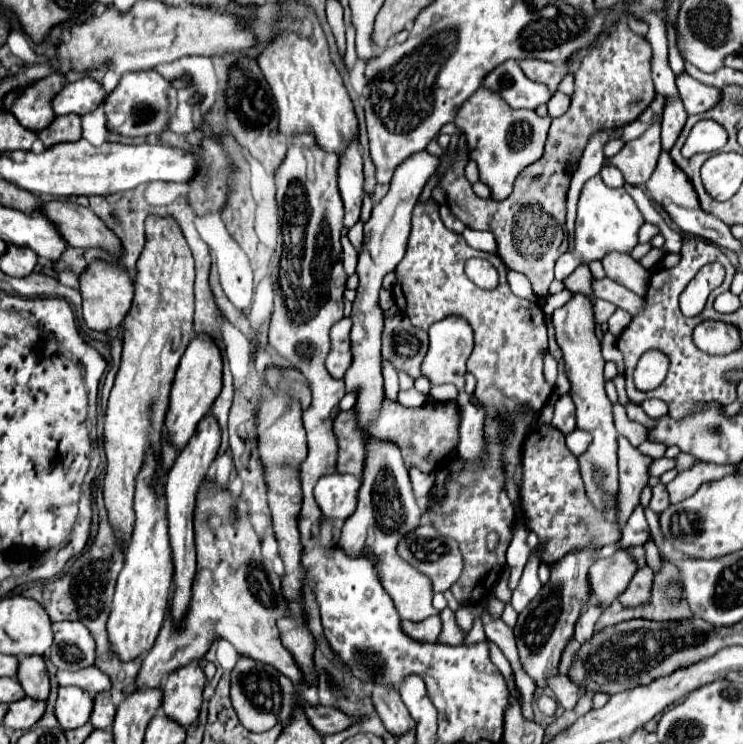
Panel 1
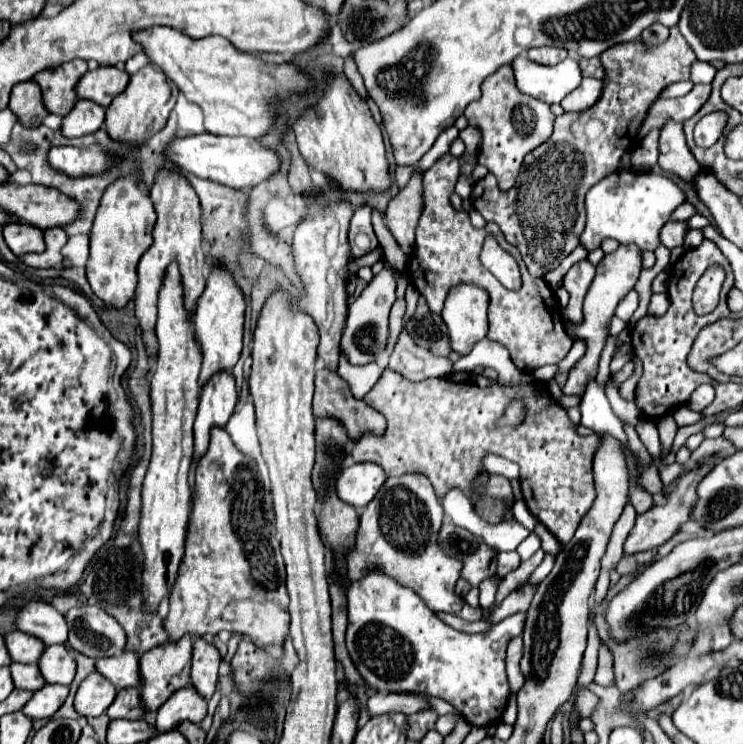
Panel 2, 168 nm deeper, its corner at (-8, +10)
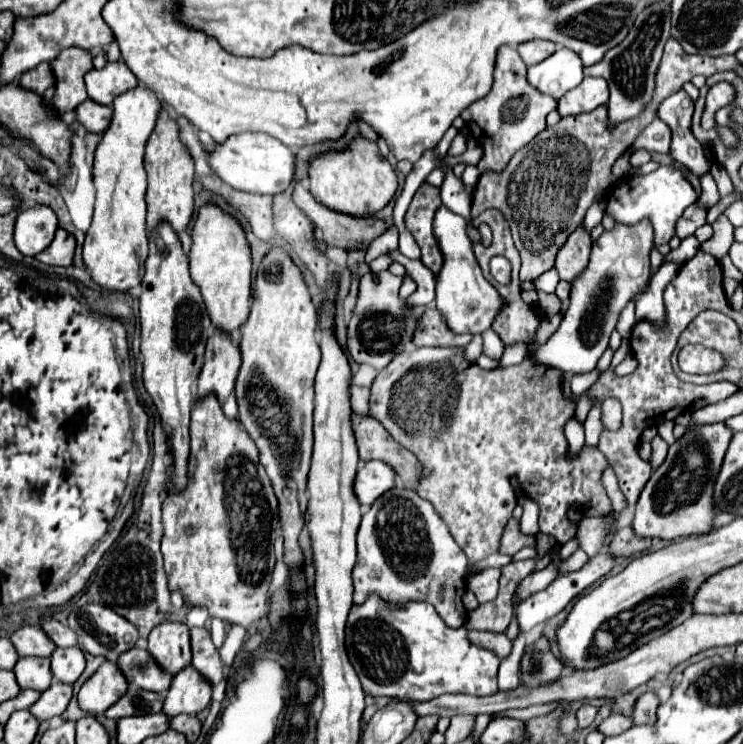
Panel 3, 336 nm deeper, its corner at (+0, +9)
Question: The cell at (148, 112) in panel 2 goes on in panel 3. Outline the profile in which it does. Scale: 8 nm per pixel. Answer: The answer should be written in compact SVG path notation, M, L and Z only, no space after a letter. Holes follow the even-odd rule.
M141 85L121 93L113 103L113 121L95 151L95 215L83 245L83 261L91 277L109 291L129 291L141 283L147 253L145 229L145 189L147 177L143 169L143 153L149 133L155 129L161 99Z

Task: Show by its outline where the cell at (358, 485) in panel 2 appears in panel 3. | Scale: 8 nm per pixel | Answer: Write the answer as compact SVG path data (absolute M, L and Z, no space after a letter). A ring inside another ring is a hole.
M367 461L357 471L357 499L361 505L373 505L375 499L379 499L383 493L395 487L395 469L391 465L385 465L383 461Z

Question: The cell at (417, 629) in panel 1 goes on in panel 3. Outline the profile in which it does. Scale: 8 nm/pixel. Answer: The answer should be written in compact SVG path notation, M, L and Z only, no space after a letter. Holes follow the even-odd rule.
M469 631L469 641L473 641L475 645L481 645L483 649L493 651L499 659L509 657L511 647L513 647L513 643L503 633L477 633L477 631Z

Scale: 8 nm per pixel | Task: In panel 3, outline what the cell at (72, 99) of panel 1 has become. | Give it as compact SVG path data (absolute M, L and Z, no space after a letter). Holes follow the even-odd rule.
M107 63L103 69L93 69L85 75L87 93L101 105L111 105L113 99L139 85L137 77L125 63Z

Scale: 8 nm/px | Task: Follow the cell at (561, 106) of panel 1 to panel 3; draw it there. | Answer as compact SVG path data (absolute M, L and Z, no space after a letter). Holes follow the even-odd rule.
M585 77L581 85L571 89L559 99L559 113L565 115L579 115L605 105L609 99L607 81L601 77Z

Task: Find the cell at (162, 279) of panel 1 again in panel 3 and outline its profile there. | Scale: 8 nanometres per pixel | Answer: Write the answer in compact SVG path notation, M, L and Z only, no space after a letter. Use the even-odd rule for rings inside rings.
M159 111L157 125L147 141L145 151L145 171L147 171L147 229L155 229L159 221L169 221L175 233L187 229L187 223L193 215L193 175L195 165L187 145L179 139L177 121L165 111Z

